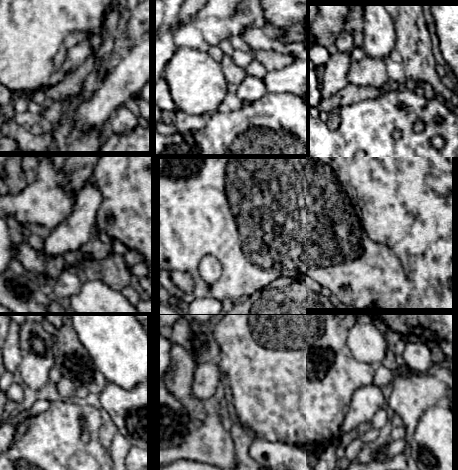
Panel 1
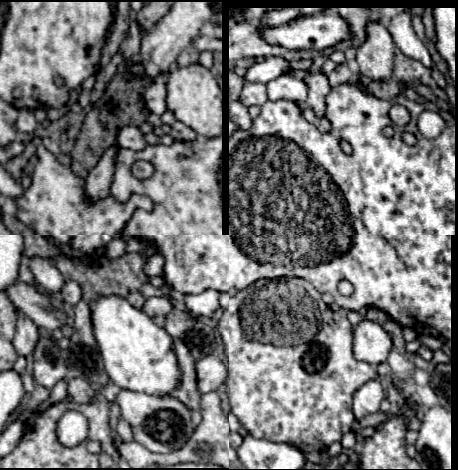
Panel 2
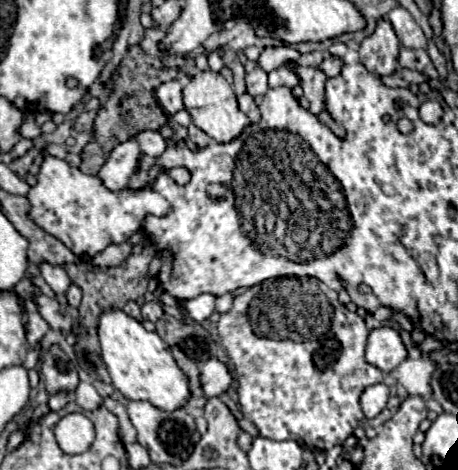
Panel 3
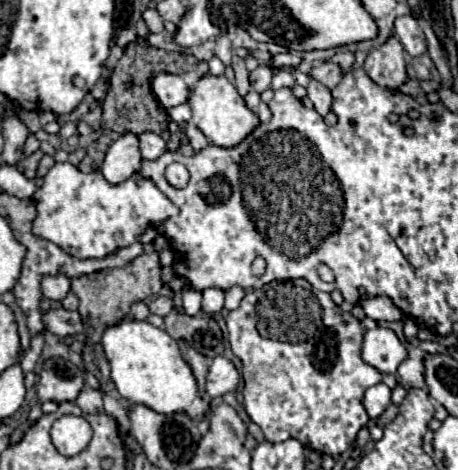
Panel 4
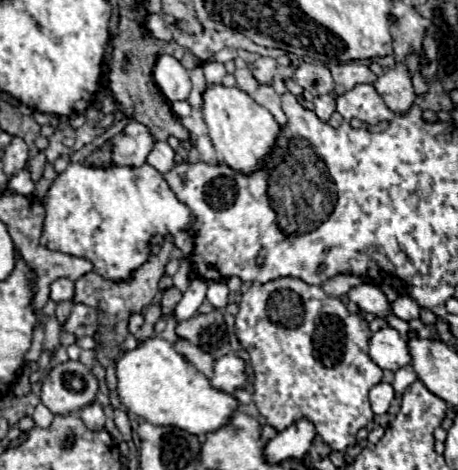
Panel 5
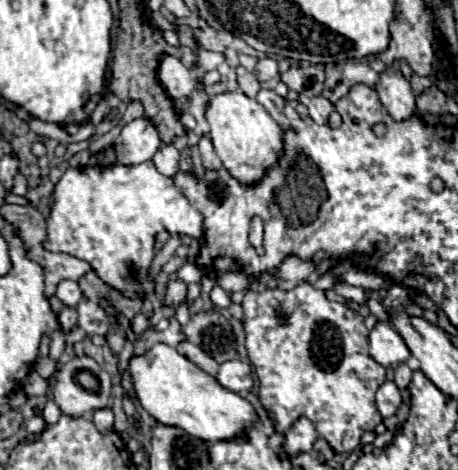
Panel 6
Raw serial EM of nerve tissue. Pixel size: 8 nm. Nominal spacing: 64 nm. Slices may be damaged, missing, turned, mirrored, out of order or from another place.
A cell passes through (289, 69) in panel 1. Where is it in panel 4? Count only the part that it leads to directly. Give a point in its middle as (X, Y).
(283, 79)

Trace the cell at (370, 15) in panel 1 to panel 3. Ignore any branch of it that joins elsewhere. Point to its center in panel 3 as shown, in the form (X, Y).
(379, 53)

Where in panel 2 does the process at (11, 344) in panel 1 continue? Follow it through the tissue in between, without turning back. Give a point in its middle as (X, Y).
(26, 337)

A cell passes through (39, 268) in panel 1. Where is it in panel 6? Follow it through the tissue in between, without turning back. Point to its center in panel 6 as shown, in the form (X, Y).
(69, 292)

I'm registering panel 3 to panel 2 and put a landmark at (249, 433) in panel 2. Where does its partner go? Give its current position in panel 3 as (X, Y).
(255, 433)

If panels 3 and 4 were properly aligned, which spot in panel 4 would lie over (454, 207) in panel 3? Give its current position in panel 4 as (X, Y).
(452, 208)

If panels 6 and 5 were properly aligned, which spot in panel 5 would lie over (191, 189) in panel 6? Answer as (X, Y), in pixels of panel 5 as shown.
(191, 191)

